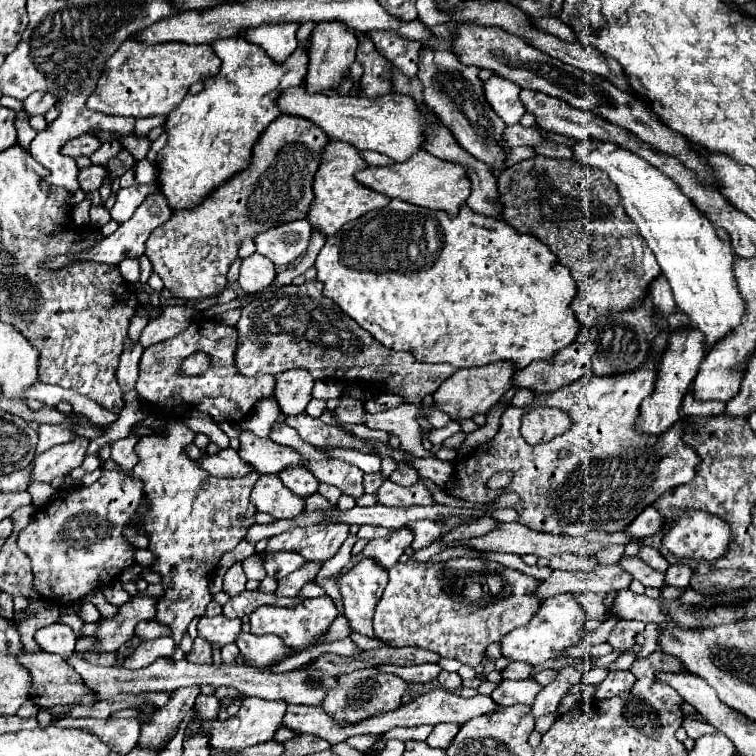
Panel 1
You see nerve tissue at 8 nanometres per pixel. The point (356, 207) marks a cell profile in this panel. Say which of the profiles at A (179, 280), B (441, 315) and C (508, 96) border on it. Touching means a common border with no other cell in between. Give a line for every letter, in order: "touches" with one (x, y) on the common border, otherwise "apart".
A: touches (316, 175)
B: touches (357, 218)
C: apart

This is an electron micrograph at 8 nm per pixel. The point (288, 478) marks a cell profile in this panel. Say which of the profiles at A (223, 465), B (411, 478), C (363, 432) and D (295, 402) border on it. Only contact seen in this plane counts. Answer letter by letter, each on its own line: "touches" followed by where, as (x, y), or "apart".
A: apart
B: apart
C: apart
D: apart

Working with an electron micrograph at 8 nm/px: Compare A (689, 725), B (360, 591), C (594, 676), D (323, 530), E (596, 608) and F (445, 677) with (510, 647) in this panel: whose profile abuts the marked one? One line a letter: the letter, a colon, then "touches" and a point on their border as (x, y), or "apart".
A: apart
B: apart
C: apart
D: apart
E: touches (582, 606)
F: apart

